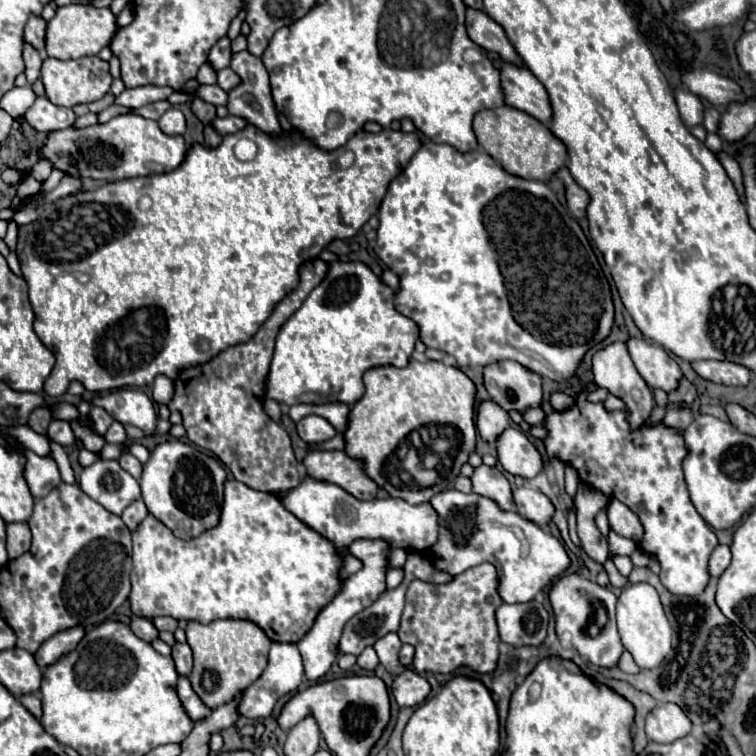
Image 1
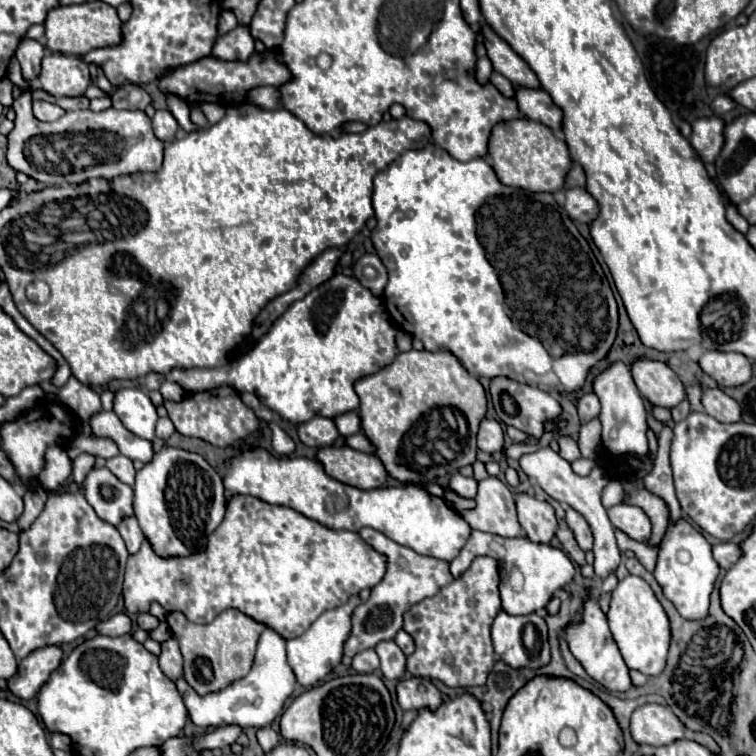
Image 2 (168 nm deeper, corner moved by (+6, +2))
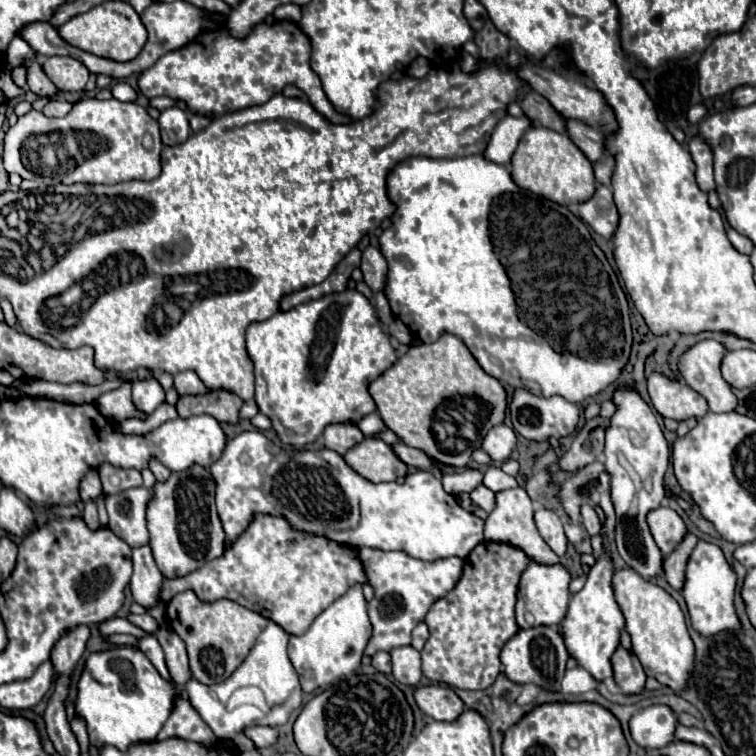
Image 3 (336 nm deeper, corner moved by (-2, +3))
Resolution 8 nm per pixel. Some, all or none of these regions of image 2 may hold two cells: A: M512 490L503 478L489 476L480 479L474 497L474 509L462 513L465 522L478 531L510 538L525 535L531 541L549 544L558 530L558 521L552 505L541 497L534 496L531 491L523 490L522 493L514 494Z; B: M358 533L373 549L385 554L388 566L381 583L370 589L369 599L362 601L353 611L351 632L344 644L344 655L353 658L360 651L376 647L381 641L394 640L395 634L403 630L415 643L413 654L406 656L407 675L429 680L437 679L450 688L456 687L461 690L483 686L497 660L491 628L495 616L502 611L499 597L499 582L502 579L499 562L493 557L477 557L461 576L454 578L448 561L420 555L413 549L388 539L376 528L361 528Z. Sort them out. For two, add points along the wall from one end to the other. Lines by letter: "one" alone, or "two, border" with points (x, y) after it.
A: two, border (514, 494), (513, 499), (517, 520), (523, 534)
B: two, border (454, 579), (435, 594), (415, 602), (402, 615), (402, 629)

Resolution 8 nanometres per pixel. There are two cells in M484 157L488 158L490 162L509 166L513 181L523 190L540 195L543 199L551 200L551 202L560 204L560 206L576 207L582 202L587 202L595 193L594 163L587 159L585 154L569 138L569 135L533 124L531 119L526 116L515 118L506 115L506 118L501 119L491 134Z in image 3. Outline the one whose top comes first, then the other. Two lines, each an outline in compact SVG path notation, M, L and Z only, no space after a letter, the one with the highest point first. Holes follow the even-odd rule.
M506 115L506 118L501 119L495 126L486 146L484 157L488 158L490 162L509 166L522 134L532 126L531 119L526 116L515 118Z
M533 124L522 134L509 169L513 181L523 190L540 195L560 206L576 207L582 202L587 202L595 193L593 165L568 134Z

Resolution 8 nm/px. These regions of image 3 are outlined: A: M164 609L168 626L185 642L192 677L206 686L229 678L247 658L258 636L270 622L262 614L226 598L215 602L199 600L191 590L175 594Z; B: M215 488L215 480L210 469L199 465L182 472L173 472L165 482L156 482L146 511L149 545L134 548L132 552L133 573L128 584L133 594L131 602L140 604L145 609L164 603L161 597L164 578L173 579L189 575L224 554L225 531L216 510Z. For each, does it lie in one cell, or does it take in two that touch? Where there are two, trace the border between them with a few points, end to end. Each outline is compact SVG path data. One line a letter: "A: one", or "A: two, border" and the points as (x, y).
A: one
B: two, border (149, 545), (154, 562), (164, 577)

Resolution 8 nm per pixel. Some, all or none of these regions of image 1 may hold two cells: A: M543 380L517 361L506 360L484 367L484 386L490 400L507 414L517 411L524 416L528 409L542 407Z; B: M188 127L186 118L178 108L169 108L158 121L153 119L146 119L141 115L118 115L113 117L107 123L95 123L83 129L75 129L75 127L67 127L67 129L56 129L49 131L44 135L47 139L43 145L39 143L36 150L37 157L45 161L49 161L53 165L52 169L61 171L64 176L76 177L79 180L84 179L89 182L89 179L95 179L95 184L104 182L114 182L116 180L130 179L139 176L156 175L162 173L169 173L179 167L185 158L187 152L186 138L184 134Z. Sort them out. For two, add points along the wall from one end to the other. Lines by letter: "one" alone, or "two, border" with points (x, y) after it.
A: one
B: two, border (158, 121), (157, 125), (166, 134), (181, 134), (183, 136)

